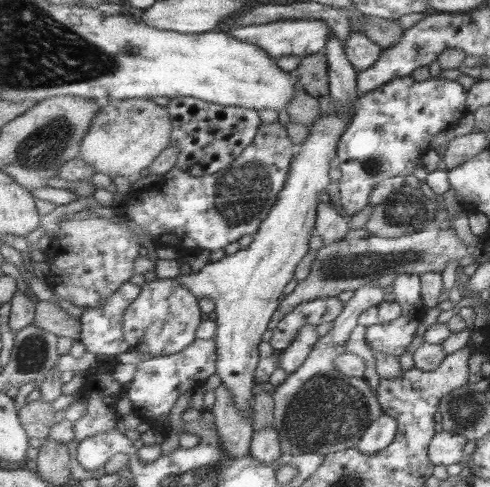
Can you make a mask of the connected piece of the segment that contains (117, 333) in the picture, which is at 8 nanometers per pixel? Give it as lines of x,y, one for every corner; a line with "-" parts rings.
126,283
110,295
110,299
106,299
102,307
83,310
80,341
86,347
86,351
112,358
130,350
123,338
122,317
140,291
140,286

